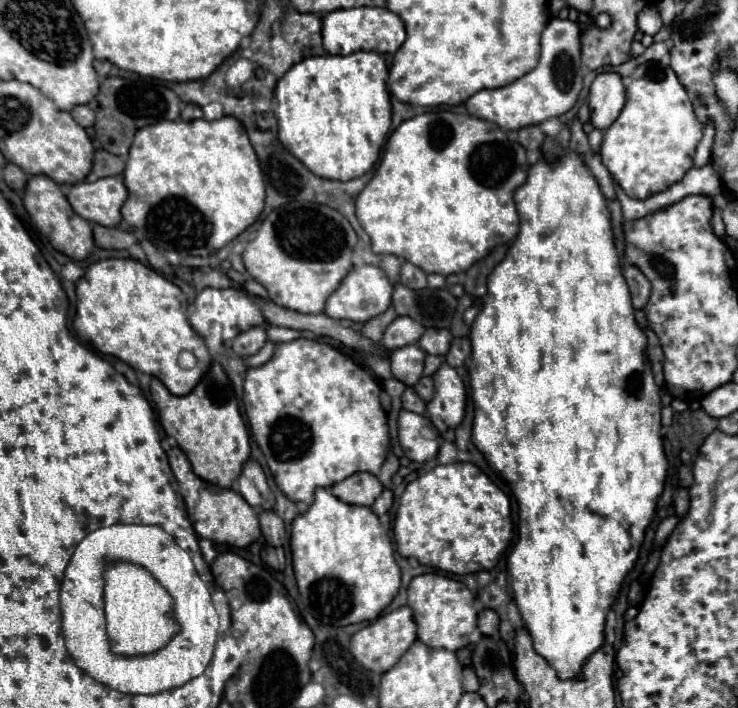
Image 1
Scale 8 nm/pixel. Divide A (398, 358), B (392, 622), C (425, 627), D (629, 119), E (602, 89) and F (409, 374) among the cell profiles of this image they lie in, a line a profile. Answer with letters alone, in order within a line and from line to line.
A F
B
C
D
E

